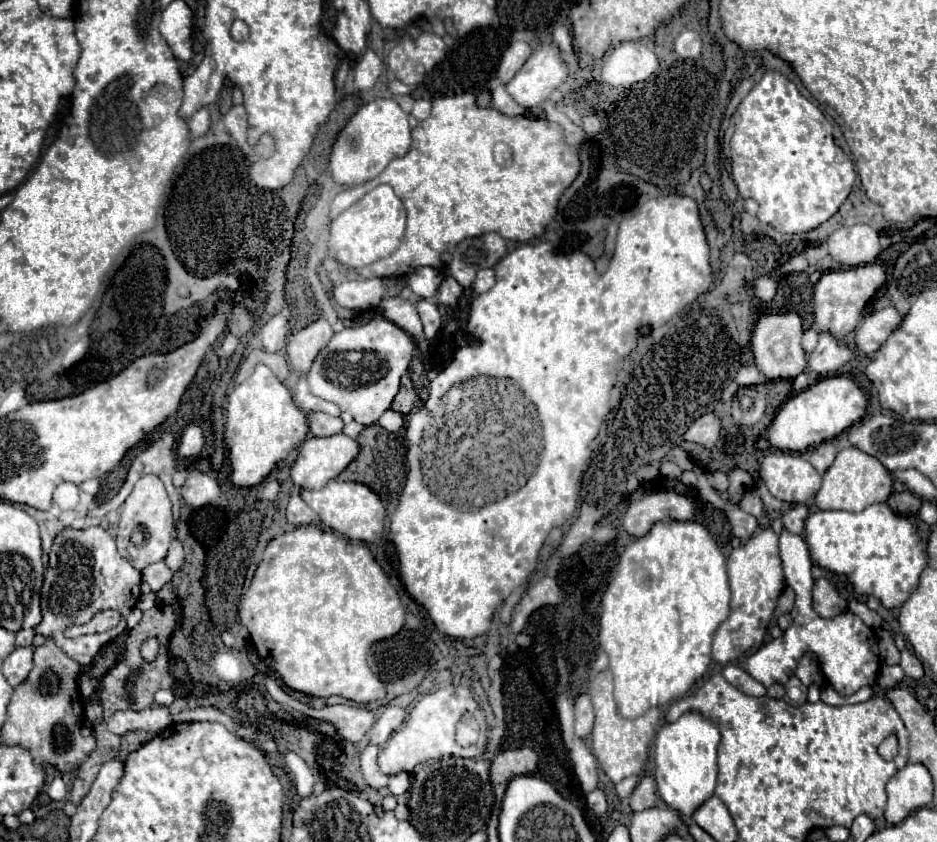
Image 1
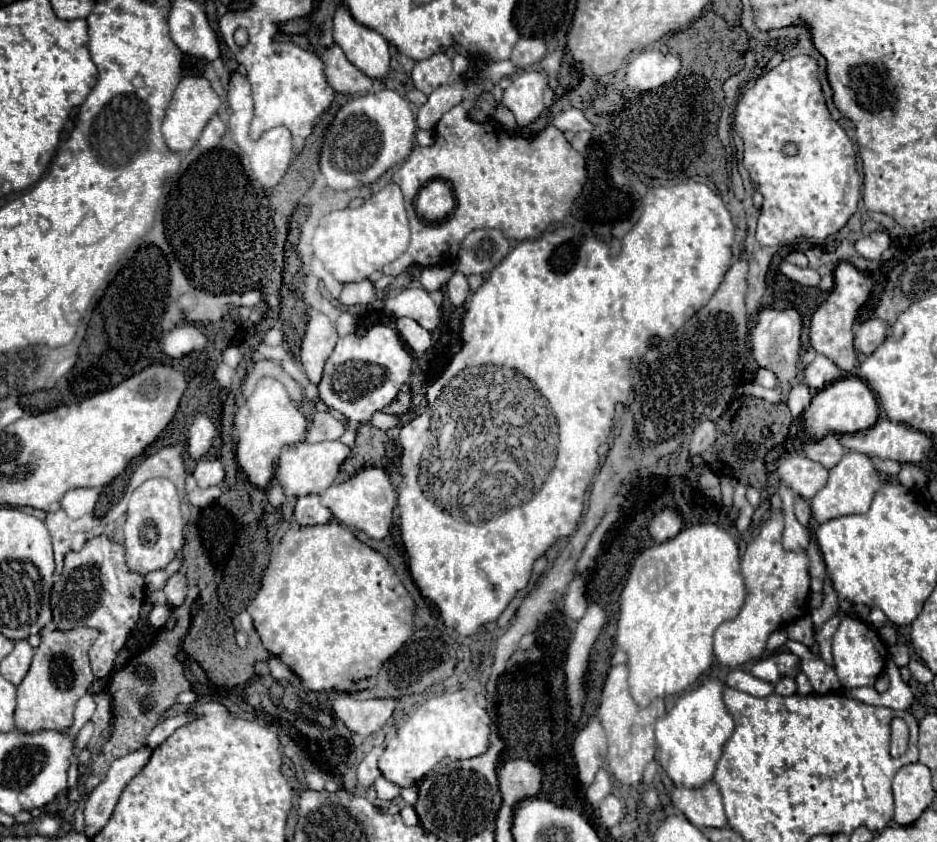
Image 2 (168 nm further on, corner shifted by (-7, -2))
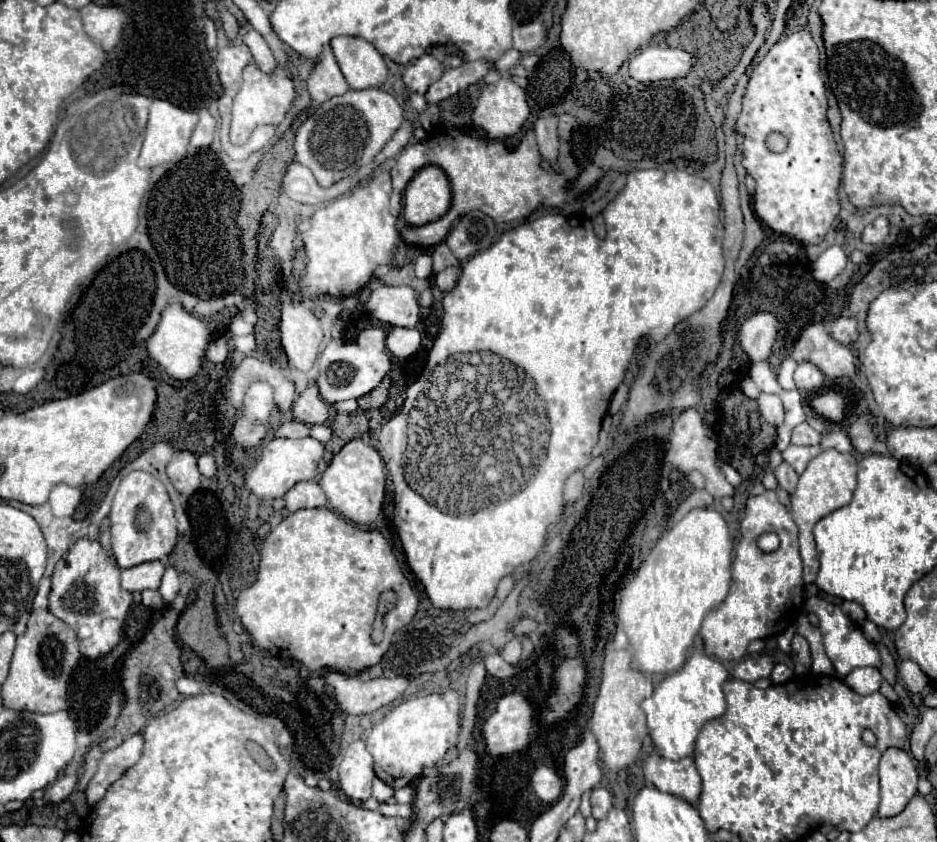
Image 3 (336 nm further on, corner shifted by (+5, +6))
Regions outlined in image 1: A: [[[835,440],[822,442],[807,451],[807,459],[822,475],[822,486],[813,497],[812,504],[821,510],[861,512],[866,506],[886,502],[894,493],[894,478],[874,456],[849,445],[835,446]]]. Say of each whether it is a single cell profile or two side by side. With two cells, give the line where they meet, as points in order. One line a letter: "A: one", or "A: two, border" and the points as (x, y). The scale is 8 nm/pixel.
A: two, border (839, 447), (832, 461), (824, 475)

